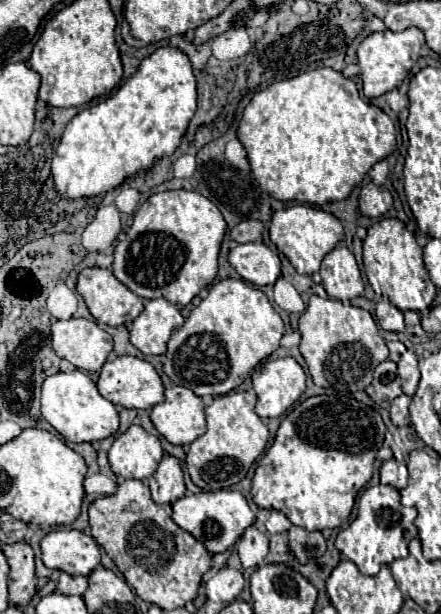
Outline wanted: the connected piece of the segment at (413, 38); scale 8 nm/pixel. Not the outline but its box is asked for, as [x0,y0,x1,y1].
[357,28,425,98]

